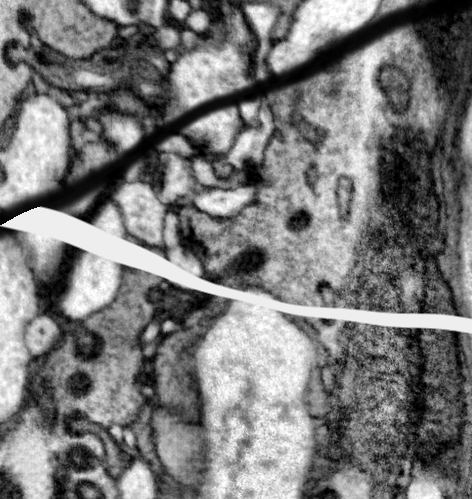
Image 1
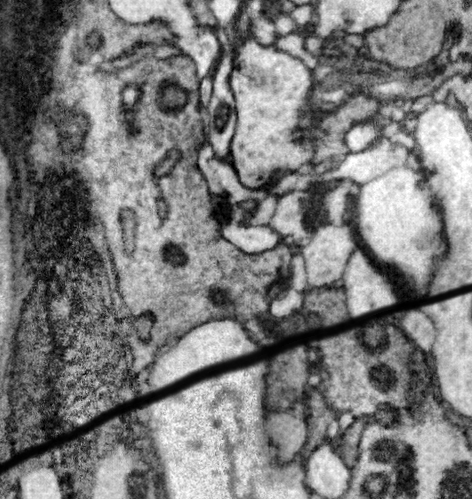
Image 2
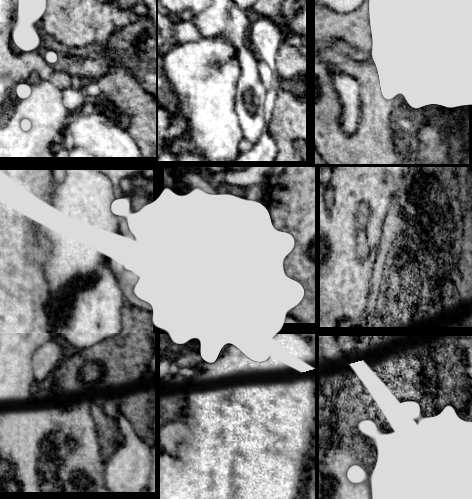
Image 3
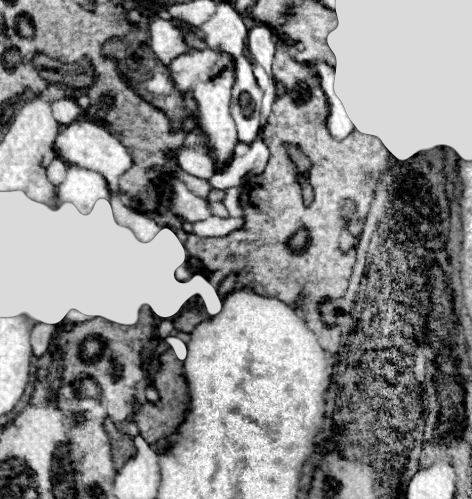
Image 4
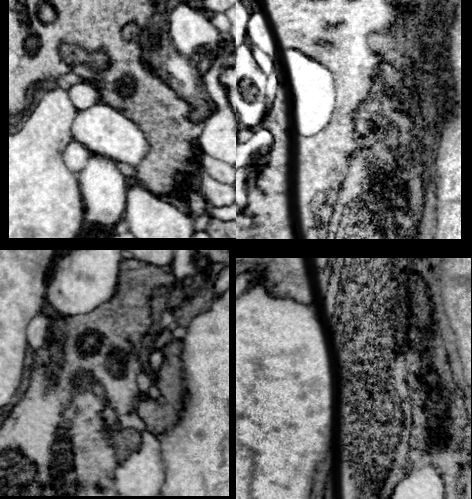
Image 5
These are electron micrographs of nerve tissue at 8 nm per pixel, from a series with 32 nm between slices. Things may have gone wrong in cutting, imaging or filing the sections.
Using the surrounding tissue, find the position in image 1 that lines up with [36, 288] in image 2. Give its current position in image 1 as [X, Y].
[436, 267]

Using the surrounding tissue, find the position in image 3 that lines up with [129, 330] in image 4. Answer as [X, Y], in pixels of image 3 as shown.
[125, 357]

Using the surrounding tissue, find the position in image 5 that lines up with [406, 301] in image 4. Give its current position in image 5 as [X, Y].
[384, 313]

